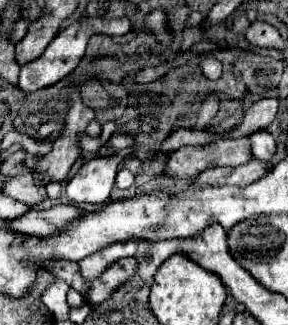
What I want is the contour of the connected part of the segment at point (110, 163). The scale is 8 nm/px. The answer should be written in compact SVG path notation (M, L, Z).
M130 149L119 151L116 156L94 158L84 164L76 176L66 184L66 196L74 204L104 204L110 198L118 164L130 154Z

